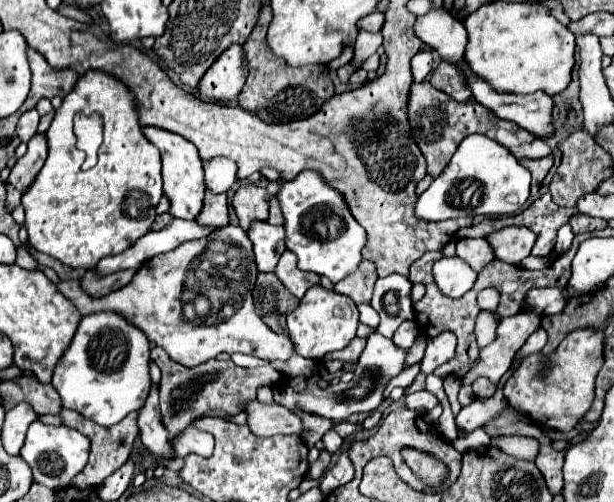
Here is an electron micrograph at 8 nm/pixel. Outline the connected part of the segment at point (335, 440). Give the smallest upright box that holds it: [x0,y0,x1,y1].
[323,431,344,453]

